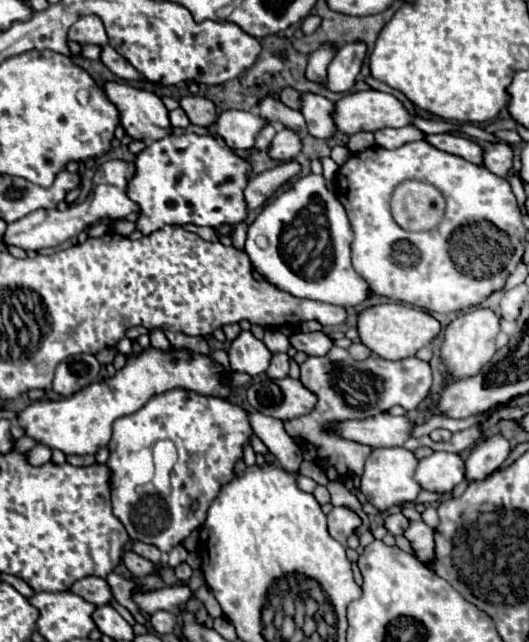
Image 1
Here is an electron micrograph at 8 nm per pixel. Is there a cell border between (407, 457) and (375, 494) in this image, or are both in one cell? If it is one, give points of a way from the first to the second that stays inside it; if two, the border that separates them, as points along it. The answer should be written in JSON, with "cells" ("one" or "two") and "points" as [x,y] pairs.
{"cells":"one","points":[[390,478]]}

